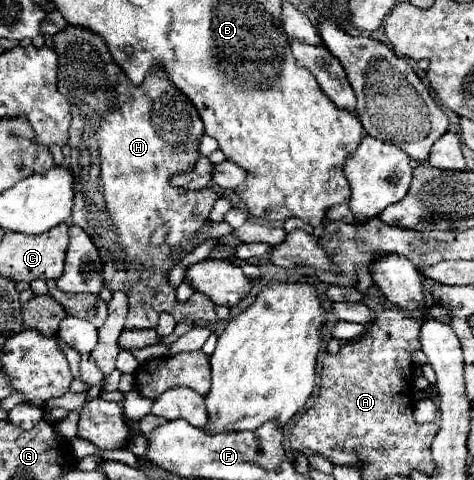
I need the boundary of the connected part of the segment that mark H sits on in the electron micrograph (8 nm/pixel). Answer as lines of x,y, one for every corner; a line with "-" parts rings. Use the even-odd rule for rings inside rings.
67,25
63,31
55,33
53,37
53,49
59,57
57,65
59,65
59,71
57,71
57,79
59,79
59,93
65,95
65,99
71,103
71,115
73,115
73,121
71,121
71,129
69,129
69,147
71,147
71,173
73,173
73,191
75,191
75,197
73,197
73,223
79,225
83,231
87,231
87,235
91,237
91,241
95,243
95,247
99,249
99,255
103,259
103,277
105,277
105,283
107,283
107,289
109,291
127,291
127,297
129,297
129,315
127,315
127,321
125,321
125,327
127,329
147,329
147,327
155,327
157,325
157,319
159,319
159,313
163,311
169,311
175,321
191,321
191,323
197,323
197,321
209,321
209,323
217,323
219,317
215,313
215,305
205,299
205,295
201,293
193,293
189,297
187,303
179,303
177,297
175,297
175,289
169,287
169,281
167,281
167,273
169,269
177,263
173,259
173,245
183,245
183,247
191,247
191,239
193,239
193,233
207,221
209,217
209,211
213,207
213,203
219,199
219,195
215,191
211,191
209,187
201,189
201,191
181,191
177,187
171,187
169,185
169,179
179,173
179,171
185,171
189,169
197,157
199,157
199,139
203,137
203,121
195,109
195,105
167,79
167,75
161,71
161,69
153,69
141,85
133,85
131,79
123,73
123,69
115,63
113,55
109,53
107,49
107,43
103,37
99,37
97,33
91,33
91,29
83,29
79,25
-
161,225
169,225
169,237
167,241
161,245
161,247
151,247
149,245
149,237
151,233
161,227

